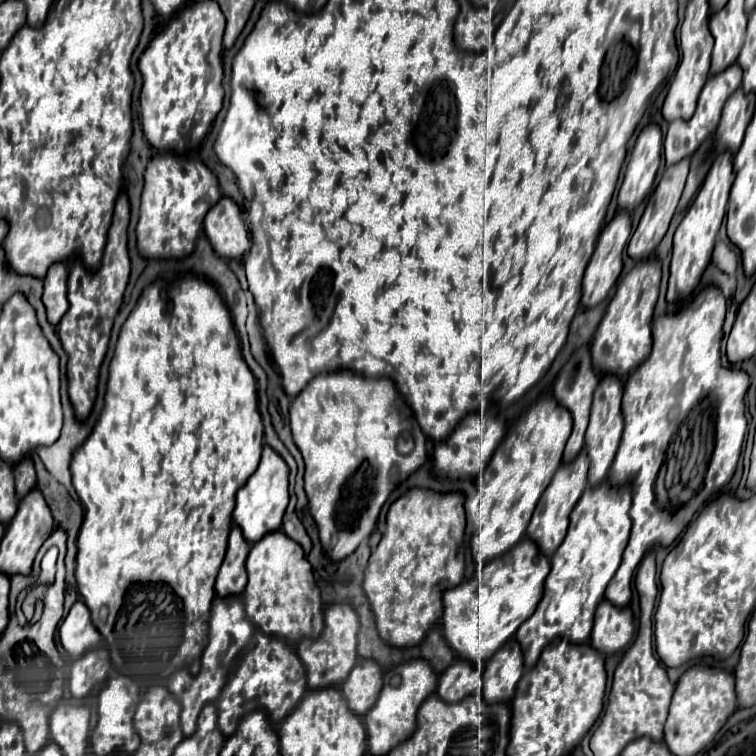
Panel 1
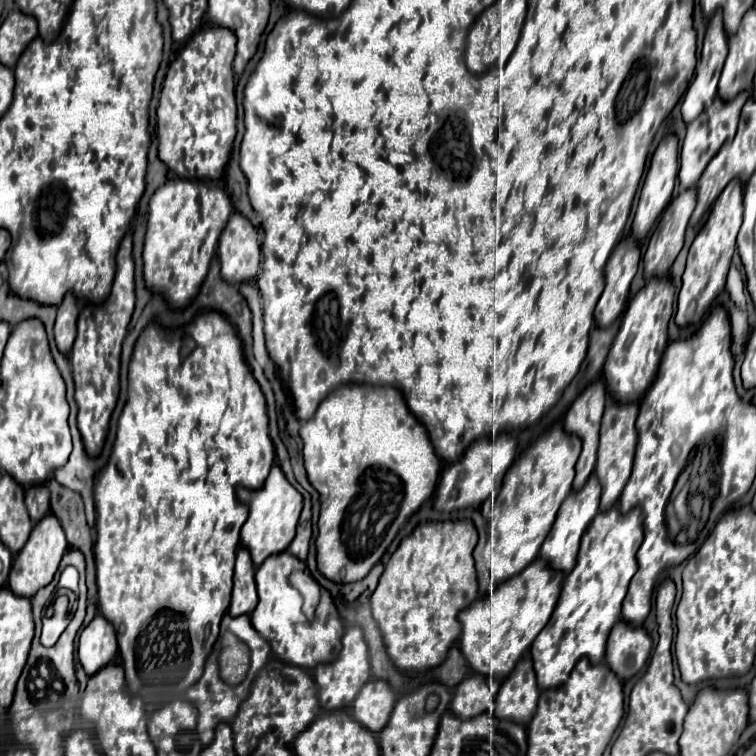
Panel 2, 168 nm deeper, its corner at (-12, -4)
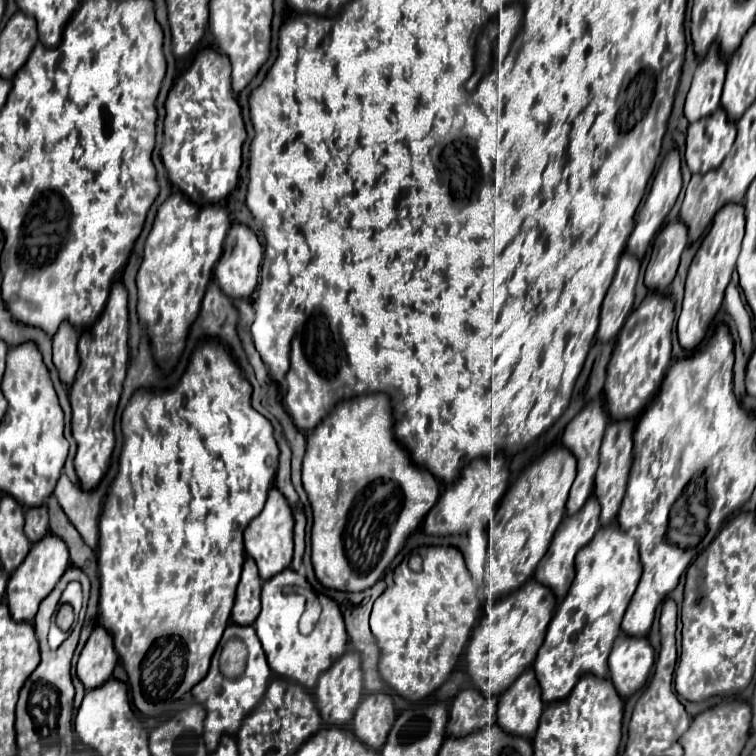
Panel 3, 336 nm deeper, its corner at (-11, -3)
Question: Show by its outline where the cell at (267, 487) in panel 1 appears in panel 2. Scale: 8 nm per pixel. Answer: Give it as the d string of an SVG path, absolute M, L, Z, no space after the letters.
M274 465L270 469L270 475L264 481L264 485L250 493L248 507L250 507L250 515L248 515L246 523L242 525L240 539L242 539L242 545L248 547L252 561L256 565L262 565L262 561L268 555L286 551L288 545L292 543L292 539L296 535L296 523L298 523L298 517L302 511L302 495L288 483L280 465Z

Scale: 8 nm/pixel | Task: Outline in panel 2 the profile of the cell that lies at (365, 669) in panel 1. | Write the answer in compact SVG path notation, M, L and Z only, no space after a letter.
M370 679L356 695L352 715L360 725L372 733L378 733L384 723L388 723L388 715L392 713L394 703L396 695L390 685L384 679Z

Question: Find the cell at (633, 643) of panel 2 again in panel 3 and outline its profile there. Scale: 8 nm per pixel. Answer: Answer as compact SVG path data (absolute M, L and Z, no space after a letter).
M619 634L609 656L609 676L621 698L633 696L651 676L655 652L647 638Z

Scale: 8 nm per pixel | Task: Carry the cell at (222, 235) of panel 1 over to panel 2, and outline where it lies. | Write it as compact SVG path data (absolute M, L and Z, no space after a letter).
M234 211L218 241L222 277L228 283L252 281L260 267L260 241L256 227Z

